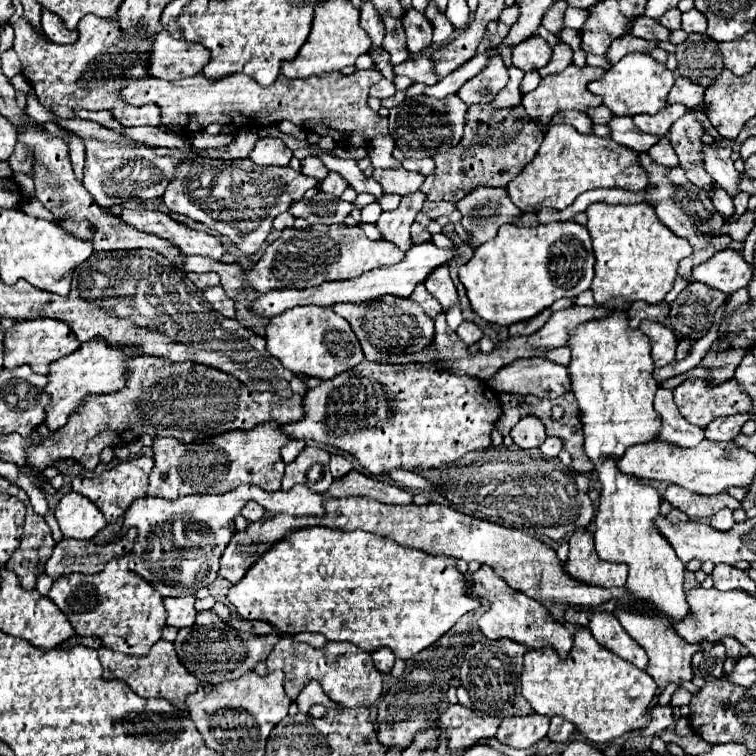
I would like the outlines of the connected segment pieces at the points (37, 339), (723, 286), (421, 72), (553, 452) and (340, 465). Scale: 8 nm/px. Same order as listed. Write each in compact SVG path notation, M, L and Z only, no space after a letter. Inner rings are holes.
M49 318L23 320L5 332L5 368L17 368L21 364L29 364L33 372L47 374L49 366L55 360L75 352L79 346L81 342L77 340L77 336L73 336L73 332L69 332L67 324L61 320L49 320Z
M721 250L707 262L693 268L693 280L699 280L723 294L733 294L747 286L753 278L753 268L743 260L737 250Z
M411 56L409 60L393 66L395 74L401 74L401 76L407 76L411 78L413 82L423 82L427 86L433 86L439 82L437 74L435 74L435 60L431 56Z
M547 438L547 440L541 444L541 452L543 452L545 456L559 456L561 450L563 450L563 444L561 444L561 440L557 440L557 438Z
M333 454L333 456L331 456L331 474L333 474L335 478L345 476L351 468L353 468L353 462L351 462L345 454Z

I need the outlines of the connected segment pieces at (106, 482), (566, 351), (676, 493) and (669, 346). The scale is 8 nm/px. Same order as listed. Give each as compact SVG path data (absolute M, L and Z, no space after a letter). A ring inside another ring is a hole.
M137 456L137 458L127 460L127 462L117 464L113 470L107 470L97 478L79 478L77 476L73 480L73 492L83 494L91 502L95 502L97 508L101 508L101 512L105 514L107 522L113 524L119 516L125 514L125 508L129 508L129 504L135 498L147 496L147 476L149 476L151 468L153 468L153 458L151 456Z
M561 346L561 348L553 348L545 354L545 358L553 360L555 364L561 364L561 366L567 366L571 362L571 348L569 346Z
M669 486L667 492L663 494L663 498L667 498L675 508L679 508L681 512L685 512L691 520L707 520L711 518L715 512L719 512L723 506L735 510L741 504L729 496L727 492L721 494L713 494L713 496L701 496L695 492L689 492L687 488L681 486Z
M643 320L639 324L639 330L649 338L651 342L651 358L655 366L667 366L675 360L675 350L677 350L677 336L673 330L667 326L653 322L653 320Z

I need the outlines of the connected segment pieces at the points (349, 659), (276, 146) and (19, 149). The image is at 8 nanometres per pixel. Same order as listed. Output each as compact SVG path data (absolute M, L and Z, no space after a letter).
M281 636L265 664L269 672L285 672L285 692L291 700L295 700L311 680L317 680L325 694L343 706L373 706L373 702L381 696L381 674L377 672L371 654L349 642L327 642L325 648L317 650L309 644L295 642L291 636Z
M259 138L253 146L249 158L259 166L287 166L293 152L283 144L281 138Z
M17 142L13 156L9 158L9 166L13 168L13 172L23 172L23 174L31 174L31 166L33 166L33 152L29 152L21 142Z

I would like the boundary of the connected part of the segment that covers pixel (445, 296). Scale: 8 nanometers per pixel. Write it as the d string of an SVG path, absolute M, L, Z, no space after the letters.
M435 268L429 278L425 280L425 288L429 290L429 294L433 298L437 298L443 306L443 310L447 310L449 306L453 306L457 302L457 290L455 284L449 276L449 268Z

